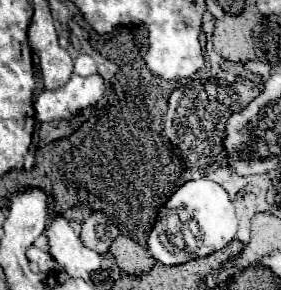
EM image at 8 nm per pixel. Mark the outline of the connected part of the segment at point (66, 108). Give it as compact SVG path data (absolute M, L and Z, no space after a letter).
M71 75L59 89L43 89L35 101L35 119L41 123L65 121L103 99L105 81L101 75Z

